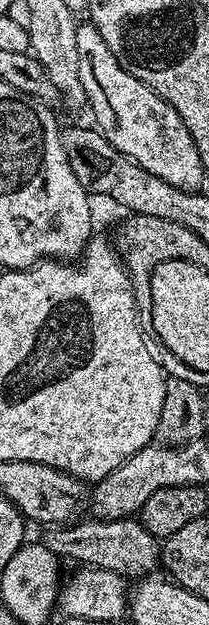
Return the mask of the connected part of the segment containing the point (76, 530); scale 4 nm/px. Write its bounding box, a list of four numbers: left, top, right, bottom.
[45,518,161,577]

